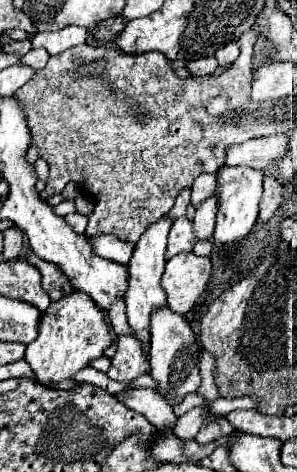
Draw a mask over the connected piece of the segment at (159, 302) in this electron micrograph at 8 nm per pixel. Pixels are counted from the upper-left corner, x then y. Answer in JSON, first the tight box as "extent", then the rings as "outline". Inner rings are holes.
{"extent":[125,217,171,355],"outline":[[[165,217],[159,219],[157,223],[153,223],[141,235],[141,239],[135,243],[133,257],[127,265],[127,271],[129,271],[129,285],[127,285],[127,291],[125,291],[127,319],[129,319],[129,327],[133,329],[135,337],[141,343],[143,355],[149,355],[149,339],[151,339],[149,319],[151,319],[151,313],[161,309],[161,307],[167,307],[167,297],[165,297],[165,291],[161,289],[161,275],[163,275],[163,269],[165,269],[165,247],[167,247],[169,229],[171,229],[171,221],[165,219]]]}

